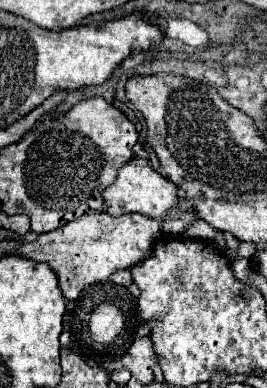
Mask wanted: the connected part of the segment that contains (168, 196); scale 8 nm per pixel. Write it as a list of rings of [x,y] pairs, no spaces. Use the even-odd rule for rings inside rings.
[[[135,158],[133,162],[129,162],[127,166],[123,166],[119,170],[119,176],[117,176],[115,184],[111,184],[103,192],[103,198],[109,204],[107,212],[111,216],[121,216],[121,214],[129,214],[129,212],[141,212],[147,218],[163,222],[165,216],[177,212],[177,208],[179,208],[177,186],[171,180],[167,180],[165,176],[157,174],[153,168],[149,168],[143,158]]]

